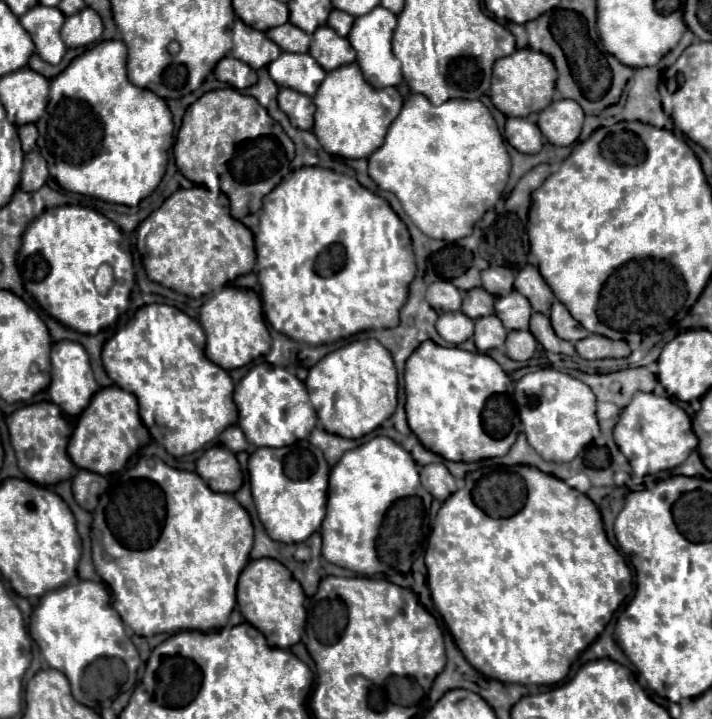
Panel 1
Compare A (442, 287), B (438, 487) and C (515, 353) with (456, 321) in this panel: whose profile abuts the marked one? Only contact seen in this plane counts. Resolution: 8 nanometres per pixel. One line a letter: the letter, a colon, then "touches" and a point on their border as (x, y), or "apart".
A: touches (449, 311)
B: apart
C: apart

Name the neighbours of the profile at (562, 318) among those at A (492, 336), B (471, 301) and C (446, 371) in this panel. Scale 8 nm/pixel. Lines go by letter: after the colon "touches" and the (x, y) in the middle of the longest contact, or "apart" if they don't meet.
A: apart
B: apart
C: apart

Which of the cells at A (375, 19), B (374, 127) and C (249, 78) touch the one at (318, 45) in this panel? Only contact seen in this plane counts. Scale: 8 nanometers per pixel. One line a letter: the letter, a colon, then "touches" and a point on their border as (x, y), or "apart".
A: touches (352, 47)
B: touches (340, 66)
C: apart

